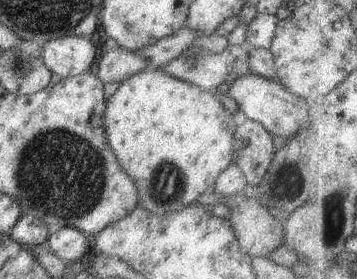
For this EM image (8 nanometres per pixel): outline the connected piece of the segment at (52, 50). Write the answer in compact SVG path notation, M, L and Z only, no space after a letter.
M62 36L43 43L42 61L48 71L60 78L77 76L88 71L94 61L94 45L85 36Z

